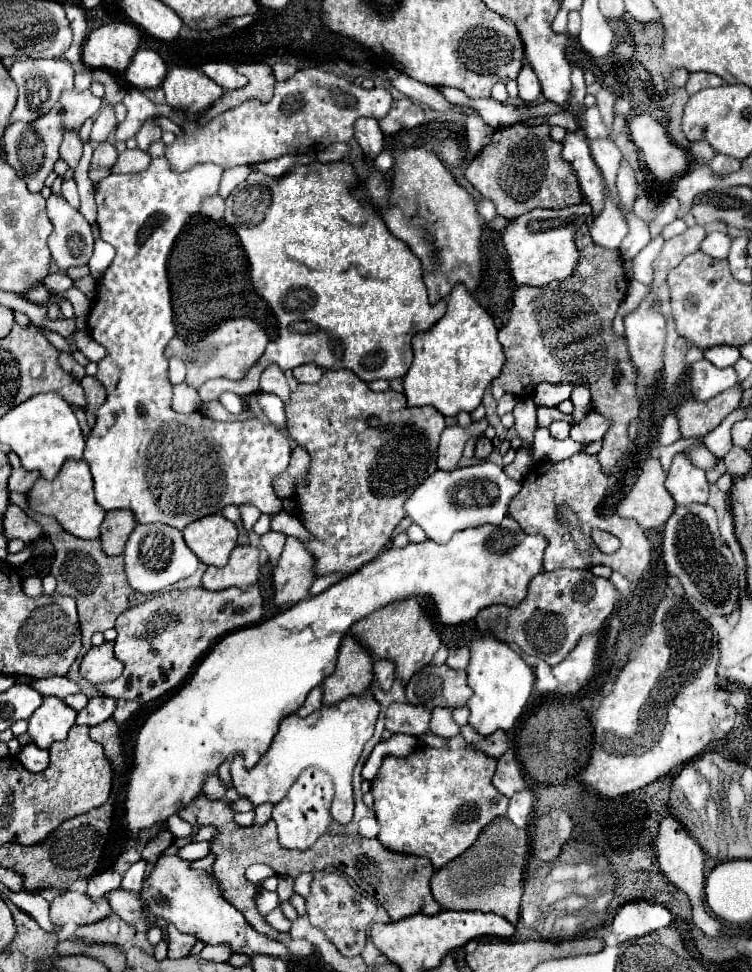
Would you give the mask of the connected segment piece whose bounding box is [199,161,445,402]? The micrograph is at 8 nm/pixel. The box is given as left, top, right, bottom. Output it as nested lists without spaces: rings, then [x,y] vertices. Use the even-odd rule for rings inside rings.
[[[346,161],[335,162],[335,164],[321,164],[321,162],[313,162],[313,164],[295,164],[291,172],[283,174],[281,178],[269,178],[269,176],[263,176],[263,172],[251,172],[249,178],[239,184],[239,188],[233,190],[233,194],[229,194],[229,198],[225,200],[227,204],[227,210],[225,210],[225,220],[235,228],[239,240],[241,240],[241,246],[247,254],[247,260],[249,260],[249,270],[251,270],[251,284],[255,288],[255,292],[267,300],[269,308],[273,310],[275,318],[277,318],[277,324],[279,324],[279,338],[275,338],[271,344],[267,344],[267,350],[265,354],[261,356],[261,360],[251,368],[251,372],[239,380],[239,382],[231,382],[231,380],[209,380],[205,382],[201,388],[199,388],[199,398],[203,402],[209,402],[209,400],[215,400],[221,392],[225,390],[231,390],[235,394],[253,394],[257,390],[257,378],[259,374],[267,368],[267,364],[277,364],[281,370],[293,370],[297,366],[303,366],[303,364],[317,364],[321,368],[329,368],[329,370],[335,370],[335,368],[347,368],[351,370],[353,374],[357,374],[363,382],[373,382],[373,380],[393,380],[393,378],[401,378],[407,374],[409,366],[411,366],[411,360],[413,360],[413,352],[411,352],[411,338],[413,334],[417,332],[423,332],[431,326],[437,324],[437,320],[443,316],[445,312],[445,302],[439,302],[439,304],[429,304],[429,296],[427,296],[427,288],[425,288],[425,282],[423,282],[423,268],[421,268],[421,260],[407,248],[407,244],[403,244],[401,240],[393,238],[391,232],[387,230],[385,222],[379,220],[379,216],[371,216],[371,212],[367,212],[367,208],[363,208],[361,204],[355,204],[355,198],[353,198],[353,183],[357,182],[357,175],[352,165]],[[293,178],[293,202],[289,200],[289,194],[285,196],[287,200],[273,200],[273,204],[263,208],[263,202],[271,200],[271,180],[273,184],[275,182],[283,182]],[[293,322],[299,322],[299,326],[311,326],[311,328],[289,328]]]

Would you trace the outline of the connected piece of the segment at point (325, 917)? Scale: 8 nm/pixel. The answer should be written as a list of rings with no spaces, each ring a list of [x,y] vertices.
[[[323,872],[321,878],[315,878],[311,882],[311,892],[305,898],[307,906],[307,916],[309,922],[319,928],[343,956],[359,956],[365,948],[365,938],[367,938],[367,926],[371,924],[377,906],[361,896],[357,890],[353,890],[343,874],[337,872]]]

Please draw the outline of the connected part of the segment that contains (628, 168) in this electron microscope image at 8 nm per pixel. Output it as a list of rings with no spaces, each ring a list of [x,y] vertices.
[[[627,158],[621,160],[621,168],[617,174],[617,190],[619,190],[623,206],[633,208],[635,192],[637,192],[637,180],[635,180],[635,168],[627,162]]]

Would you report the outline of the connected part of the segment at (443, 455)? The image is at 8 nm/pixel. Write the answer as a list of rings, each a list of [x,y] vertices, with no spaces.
[[[487,420],[481,422],[473,422],[469,428],[461,428],[461,426],[447,426],[441,434],[441,442],[439,442],[439,456],[437,456],[437,466],[439,470],[455,470],[459,464],[459,458],[463,454],[463,446],[469,438],[481,436],[487,428]]]

